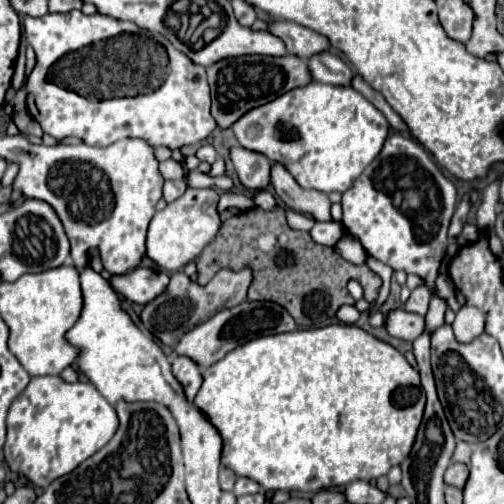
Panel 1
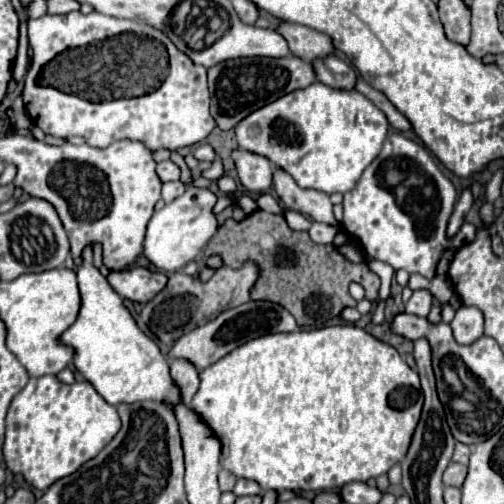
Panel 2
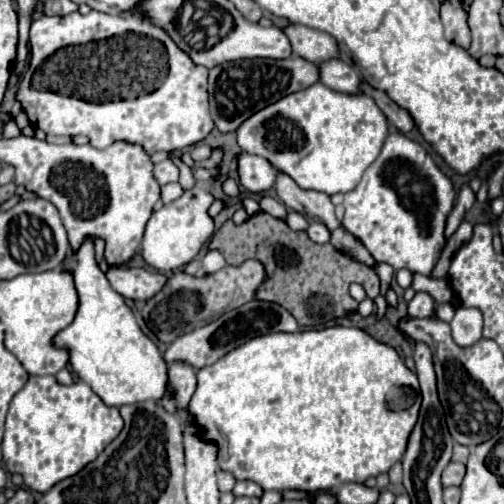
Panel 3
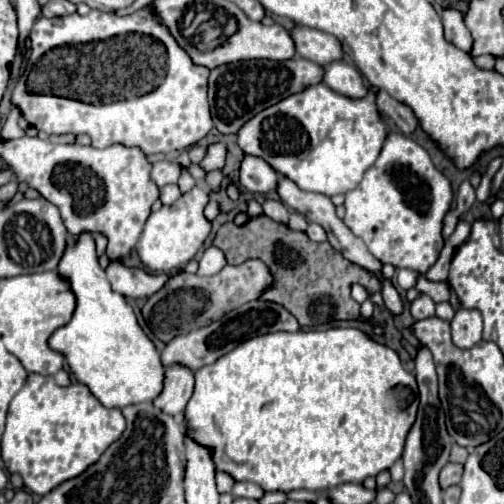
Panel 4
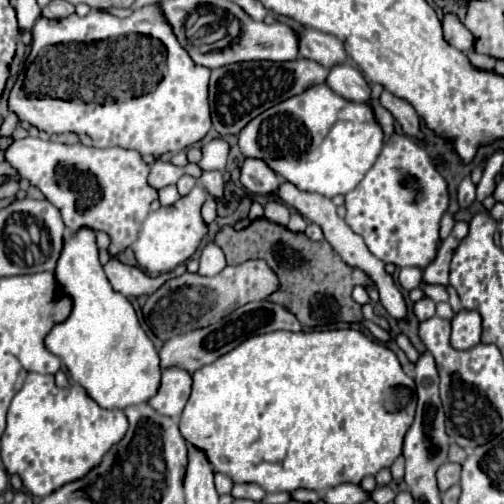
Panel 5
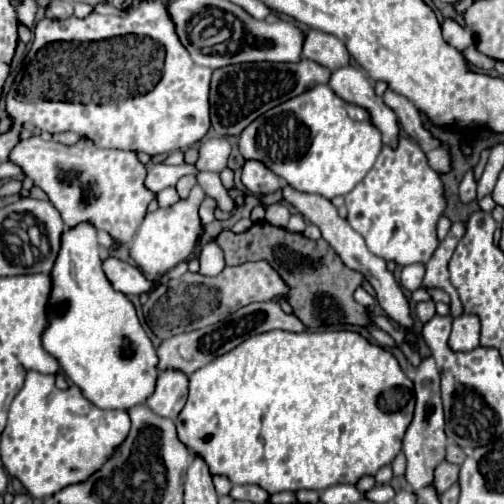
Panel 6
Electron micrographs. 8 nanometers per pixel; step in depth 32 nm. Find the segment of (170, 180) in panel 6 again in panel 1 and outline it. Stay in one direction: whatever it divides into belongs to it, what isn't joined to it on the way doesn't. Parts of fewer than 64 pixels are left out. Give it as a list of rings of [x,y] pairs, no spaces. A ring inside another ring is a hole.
[[[174,158],[160,162],[160,172],[166,180],[178,180],[184,178],[184,166],[180,162],[176,162]]]

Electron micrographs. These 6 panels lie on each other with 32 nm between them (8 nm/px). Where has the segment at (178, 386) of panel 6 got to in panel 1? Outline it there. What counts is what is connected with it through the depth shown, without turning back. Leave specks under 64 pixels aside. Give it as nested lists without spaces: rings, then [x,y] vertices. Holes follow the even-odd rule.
[[[172,354],[170,362],[172,362],[174,376],[182,382],[186,396],[192,402],[194,396],[198,394],[198,390],[200,390],[200,384],[202,384],[202,368],[194,360],[188,360],[188,356]]]

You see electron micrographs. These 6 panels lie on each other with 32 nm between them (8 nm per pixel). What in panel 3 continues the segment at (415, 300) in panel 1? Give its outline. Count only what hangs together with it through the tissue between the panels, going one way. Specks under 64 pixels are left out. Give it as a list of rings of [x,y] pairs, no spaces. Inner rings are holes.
[[[416,292],[408,302],[408,314],[416,318],[428,318],[434,312],[434,300],[428,292]]]

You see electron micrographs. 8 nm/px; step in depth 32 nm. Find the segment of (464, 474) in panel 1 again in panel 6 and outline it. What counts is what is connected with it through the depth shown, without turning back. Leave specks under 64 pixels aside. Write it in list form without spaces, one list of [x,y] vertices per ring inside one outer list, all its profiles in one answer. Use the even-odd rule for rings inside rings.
[[[442,462],[434,470],[434,486],[436,486],[438,494],[446,492],[452,484],[458,482],[458,472],[460,472],[460,466],[458,464],[450,464],[450,462]]]

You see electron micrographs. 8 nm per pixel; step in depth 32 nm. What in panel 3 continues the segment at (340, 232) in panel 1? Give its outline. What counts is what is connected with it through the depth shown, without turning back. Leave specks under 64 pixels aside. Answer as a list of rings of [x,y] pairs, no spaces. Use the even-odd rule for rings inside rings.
[[[312,222],[312,224],[310,224],[310,228],[308,228],[308,236],[310,236],[310,240],[312,240],[312,242],[326,244],[326,242],[330,242],[332,232],[328,232],[328,228],[324,228],[324,224]]]

